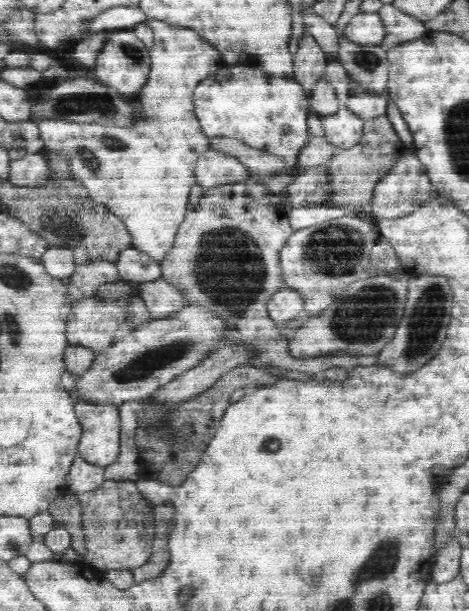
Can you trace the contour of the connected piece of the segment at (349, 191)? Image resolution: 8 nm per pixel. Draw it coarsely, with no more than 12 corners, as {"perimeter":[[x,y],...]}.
{"perimeter":[[386,114],[329,160],[331,202],[371,200],[409,146]]}

